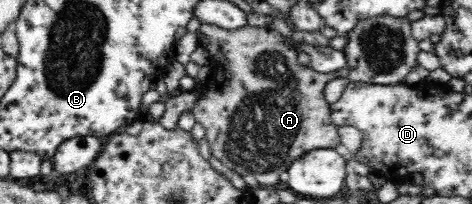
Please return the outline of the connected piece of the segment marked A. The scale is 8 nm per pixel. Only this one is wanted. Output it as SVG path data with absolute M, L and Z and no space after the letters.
M202 23L197 30L197 39L199 44L210 54L210 64L212 65L212 70L214 70L214 78L208 78L208 84L206 84L206 90L204 91L204 98L200 98L200 102L195 105L192 112L195 116L195 120L202 124L206 129L206 138L208 139L211 148L211 154L216 156L226 168L240 176L252 174L254 180L261 186L274 186L280 180L280 174L286 172L290 164L292 164L294 160L299 159L303 154L306 154L306 152L310 152L316 148L336 148L336 146L341 144L338 129L332 125L332 119L330 119L331 105L326 101L324 88L328 82L335 78L347 78L349 75L348 66L341 68L336 72L320 73L316 72L308 64L300 64L298 61L297 44L290 41L290 39L286 38L272 27L255 27L246 24L240 26L240 28L236 28L236 30L228 30L214 24Z

